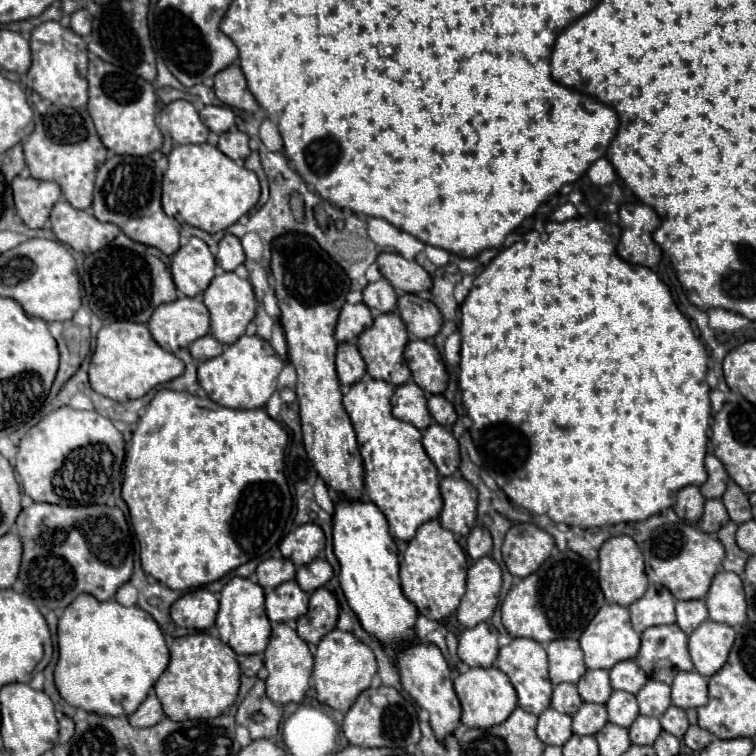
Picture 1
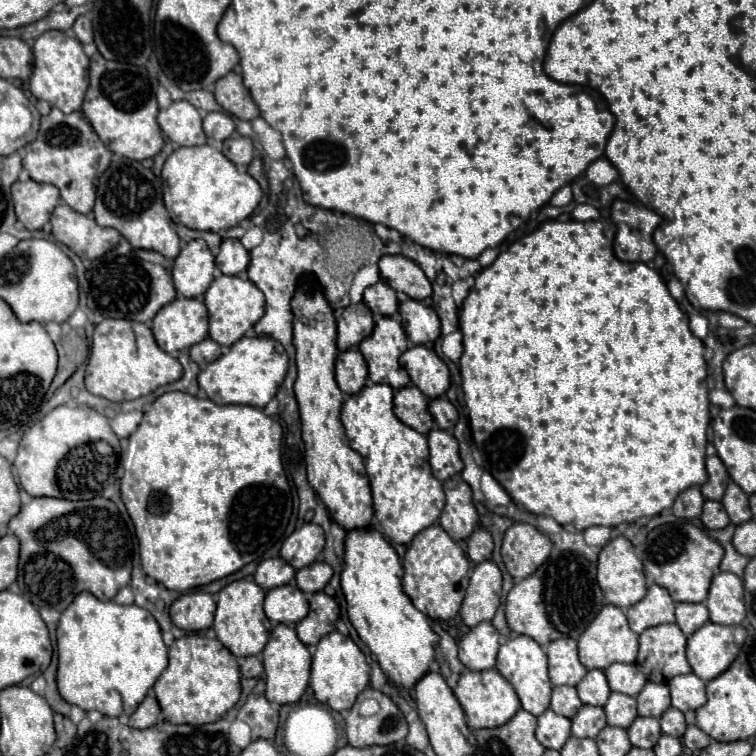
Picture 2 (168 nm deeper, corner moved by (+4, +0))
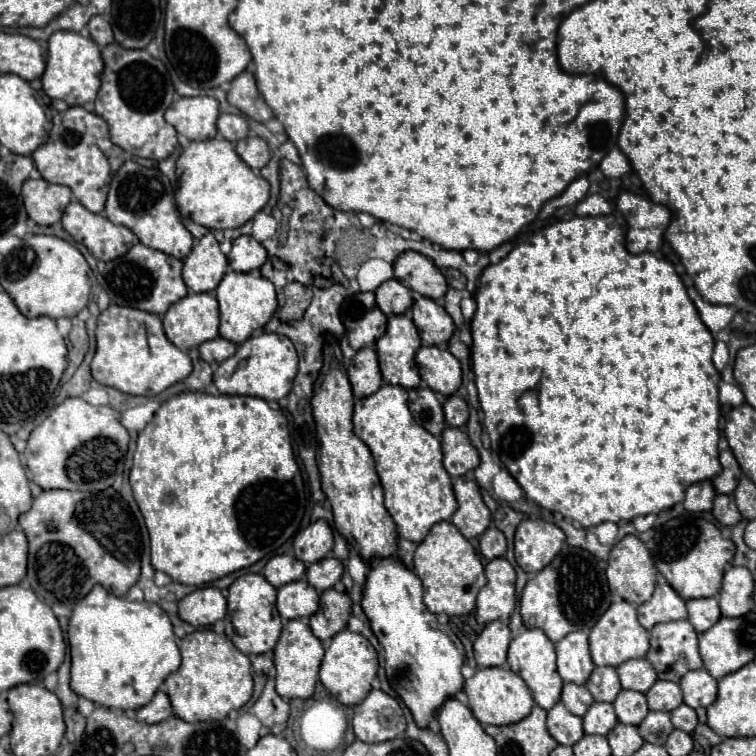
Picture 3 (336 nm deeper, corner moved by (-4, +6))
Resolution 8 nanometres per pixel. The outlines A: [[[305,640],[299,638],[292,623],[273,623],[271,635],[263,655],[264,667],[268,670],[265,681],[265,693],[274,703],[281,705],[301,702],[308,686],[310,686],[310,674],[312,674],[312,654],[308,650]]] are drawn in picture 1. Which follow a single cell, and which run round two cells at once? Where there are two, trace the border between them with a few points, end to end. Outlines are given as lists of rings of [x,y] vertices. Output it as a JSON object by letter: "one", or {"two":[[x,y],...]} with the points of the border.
{"A":"one"}

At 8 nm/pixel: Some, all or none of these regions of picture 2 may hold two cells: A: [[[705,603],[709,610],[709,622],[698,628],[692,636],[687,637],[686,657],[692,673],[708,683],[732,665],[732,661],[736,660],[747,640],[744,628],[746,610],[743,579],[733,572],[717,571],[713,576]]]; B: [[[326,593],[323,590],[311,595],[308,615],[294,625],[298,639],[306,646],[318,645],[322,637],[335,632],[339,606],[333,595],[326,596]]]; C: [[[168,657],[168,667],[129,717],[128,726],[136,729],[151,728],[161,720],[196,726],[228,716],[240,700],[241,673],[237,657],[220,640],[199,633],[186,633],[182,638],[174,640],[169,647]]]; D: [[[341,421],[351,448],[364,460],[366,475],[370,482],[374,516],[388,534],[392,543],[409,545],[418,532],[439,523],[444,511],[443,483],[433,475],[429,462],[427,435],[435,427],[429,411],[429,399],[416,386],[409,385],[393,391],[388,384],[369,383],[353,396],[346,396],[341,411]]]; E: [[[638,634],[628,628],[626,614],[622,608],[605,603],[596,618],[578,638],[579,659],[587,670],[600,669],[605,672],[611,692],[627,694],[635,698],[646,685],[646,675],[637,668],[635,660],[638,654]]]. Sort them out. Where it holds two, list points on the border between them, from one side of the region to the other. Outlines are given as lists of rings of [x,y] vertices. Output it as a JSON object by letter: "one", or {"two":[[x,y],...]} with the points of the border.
{"A":{"two":[[709,621],[724,624],[743,624]]},"B":"one","C":{"two":[[153,688],[158,704],[162,719]]},"D":{"two":[[395,391],[392,398],[395,415],[403,423],[426,436]]},"E":{"two":[[634,663],[614,662],[603,671]]}}

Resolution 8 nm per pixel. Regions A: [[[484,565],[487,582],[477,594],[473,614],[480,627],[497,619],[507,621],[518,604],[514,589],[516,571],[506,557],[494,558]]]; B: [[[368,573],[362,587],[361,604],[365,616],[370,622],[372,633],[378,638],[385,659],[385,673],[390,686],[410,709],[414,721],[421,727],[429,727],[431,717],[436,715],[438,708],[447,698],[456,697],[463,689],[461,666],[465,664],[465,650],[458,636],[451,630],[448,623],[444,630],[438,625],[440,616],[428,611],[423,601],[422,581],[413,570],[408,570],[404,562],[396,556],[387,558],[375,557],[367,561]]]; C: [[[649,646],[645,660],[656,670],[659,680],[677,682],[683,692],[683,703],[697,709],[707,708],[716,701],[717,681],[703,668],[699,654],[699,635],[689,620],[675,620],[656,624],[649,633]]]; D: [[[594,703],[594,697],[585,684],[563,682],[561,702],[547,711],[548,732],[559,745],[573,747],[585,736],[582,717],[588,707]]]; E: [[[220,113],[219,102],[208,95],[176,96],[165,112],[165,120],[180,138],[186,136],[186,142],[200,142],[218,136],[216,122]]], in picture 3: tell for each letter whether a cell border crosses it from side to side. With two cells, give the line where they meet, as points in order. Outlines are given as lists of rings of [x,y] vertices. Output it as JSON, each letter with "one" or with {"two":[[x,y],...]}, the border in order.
{"A":"one","B":"one","C":{"two":[[702,668],[691,669],[679,680],[679,683]]},"D":{"two":[[561,700],[572,713],[581,717]]},"E":"one"}

